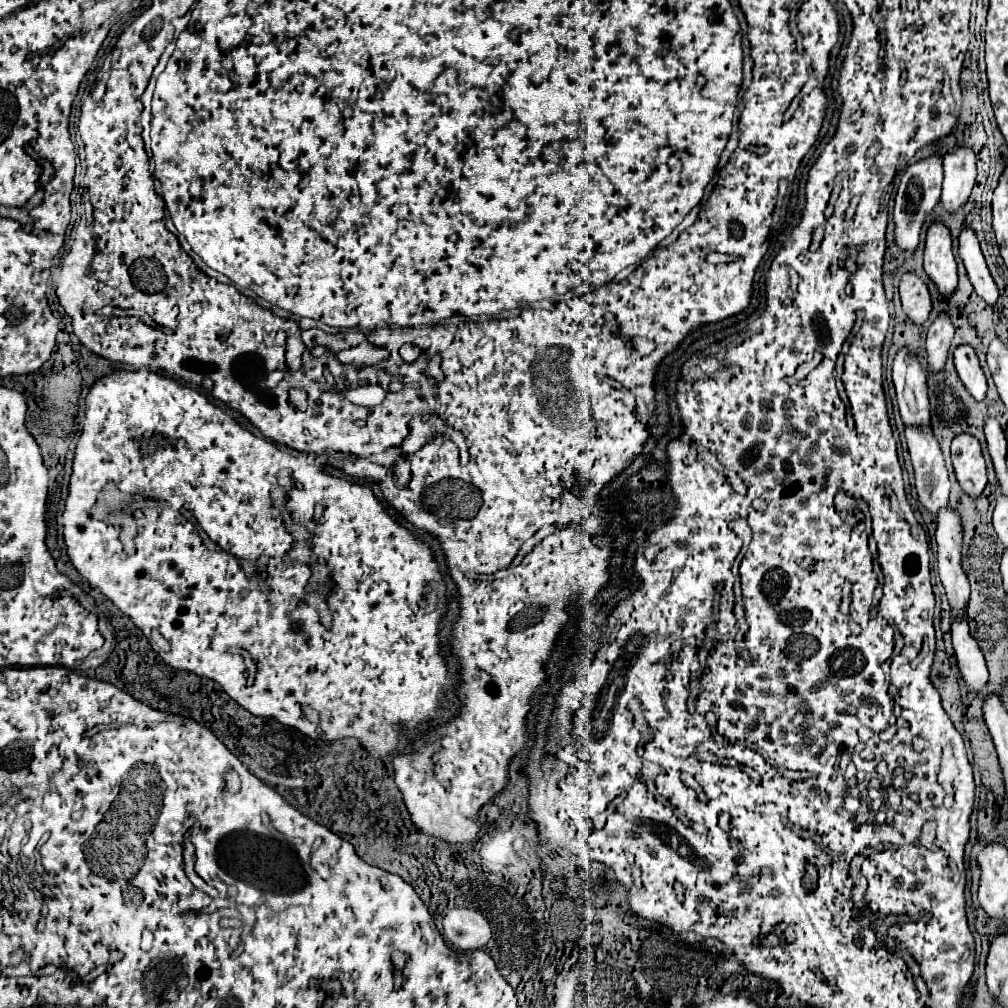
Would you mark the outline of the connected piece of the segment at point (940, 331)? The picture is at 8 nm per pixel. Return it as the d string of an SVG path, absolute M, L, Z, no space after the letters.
M948 314L938 316L926 336L926 360L928 360L928 372L938 374L944 370L944 364L948 360L950 344L954 336L954 326Z

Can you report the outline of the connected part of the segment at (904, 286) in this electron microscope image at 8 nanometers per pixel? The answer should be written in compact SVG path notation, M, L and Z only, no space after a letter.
M910 272L902 276L900 300L902 300L902 310L916 326L922 326L930 318L932 300L930 300L926 284L918 276L914 276Z

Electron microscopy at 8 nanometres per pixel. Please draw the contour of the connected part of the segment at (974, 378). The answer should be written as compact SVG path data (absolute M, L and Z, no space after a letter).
M958 346L954 350L954 364L956 364L958 376L964 382L966 390L970 390L970 394L976 400L984 400L986 398L986 378L984 378L984 372L980 368L974 348L972 346Z

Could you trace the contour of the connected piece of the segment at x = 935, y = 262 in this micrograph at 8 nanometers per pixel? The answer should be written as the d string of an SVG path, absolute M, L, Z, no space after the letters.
M940 222L928 228L924 248L924 270L944 298L950 298L950 294L954 294L954 288L958 288L958 270L952 254L950 230Z

